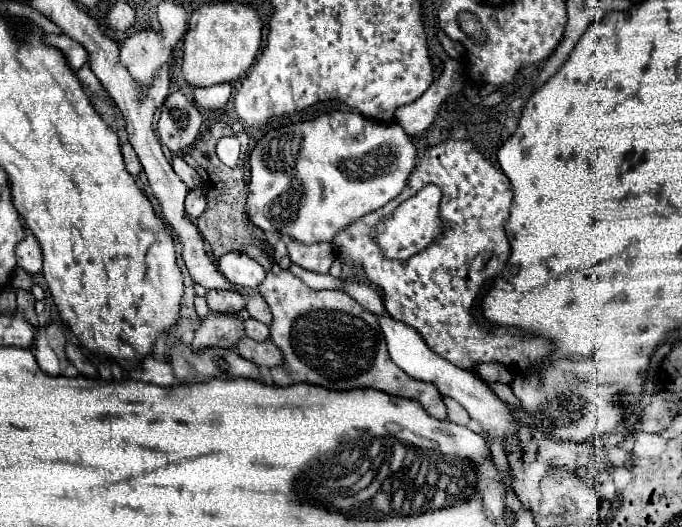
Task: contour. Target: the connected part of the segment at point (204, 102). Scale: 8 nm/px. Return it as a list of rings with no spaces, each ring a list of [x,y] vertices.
[[[221,83],[221,85],[215,85],[215,87],[207,87],[207,89],[195,89],[193,97],[195,97],[195,105],[199,109],[215,111],[215,109],[221,109],[229,101],[231,85]]]

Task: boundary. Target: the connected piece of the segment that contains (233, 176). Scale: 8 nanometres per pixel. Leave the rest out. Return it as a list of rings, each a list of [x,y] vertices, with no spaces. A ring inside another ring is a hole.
[[[215,123],[209,133],[205,133],[187,153],[183,155],[183,159],[189,163],[195,171],[201,175],[203,182],[203,190],[207,198],[207,207],[204,213],[197,219],[197,227],[203,238],[209,244],[211,251],[215,253],[215,257],[221,257],[223,253],[229,251],[239,251],[243,243],[255,241],[251,235],[251,221],[245,215],[245,199],[247,199],[247,181],[245,181],[245,165],[239,163],[237,167],[225,167],[217,155],[215,155],[215,145],[221,137],[227,135],[237,135],[227,123]],[[207,153],[209,161],[203,159],[201,155]]]

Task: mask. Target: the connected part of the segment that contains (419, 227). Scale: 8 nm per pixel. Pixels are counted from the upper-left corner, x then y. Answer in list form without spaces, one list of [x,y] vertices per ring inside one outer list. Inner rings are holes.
[[[429,184],[423,187],[417,195],[401,203],[391,217],[381,221],[377,225],[377,243],[385,251],[389,259],[407,259],[419,251],[423,251],[427,245],[431,245],[437,237],[443,235],[443,221],[439,215],[439,204],[442,191],[436,185]]]

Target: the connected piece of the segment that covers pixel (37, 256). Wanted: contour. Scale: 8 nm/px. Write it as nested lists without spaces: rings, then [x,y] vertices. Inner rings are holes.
[[[27,235],[15,249],[17,265],[29,273],[41,271],[41,247],[33,235]]]

